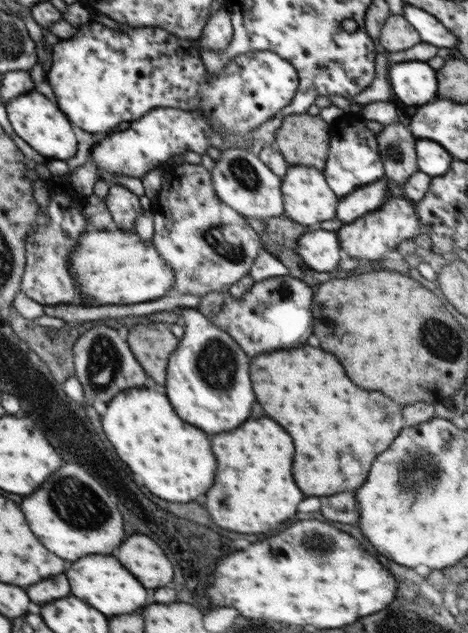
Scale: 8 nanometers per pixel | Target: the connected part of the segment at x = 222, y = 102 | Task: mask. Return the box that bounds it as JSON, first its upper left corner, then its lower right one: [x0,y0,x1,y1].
[46,21,299,135]

